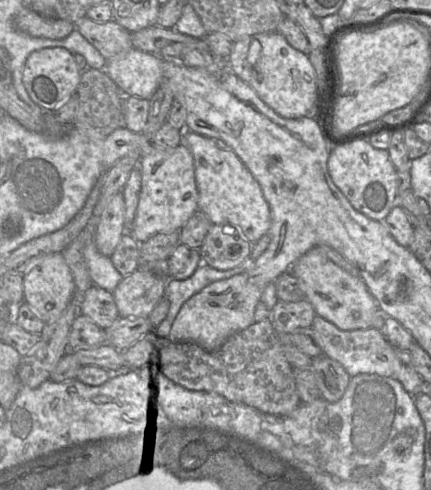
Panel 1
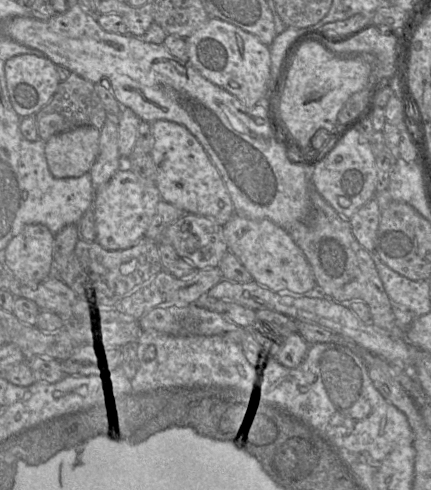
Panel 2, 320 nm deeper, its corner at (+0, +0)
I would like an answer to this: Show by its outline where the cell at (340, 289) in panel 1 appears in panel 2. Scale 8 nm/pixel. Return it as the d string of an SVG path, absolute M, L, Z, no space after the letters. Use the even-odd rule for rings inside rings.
M237 214L223 226L228 250L251 274L252 280L271 291L305 295L317 290L314 274L303 251L284 228L269 219L254 220Z

